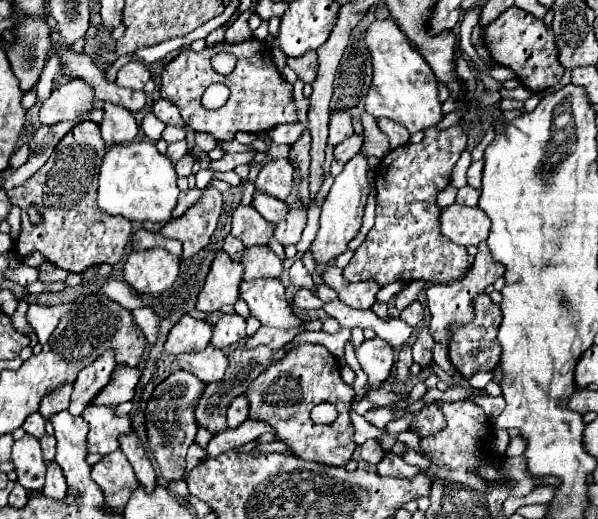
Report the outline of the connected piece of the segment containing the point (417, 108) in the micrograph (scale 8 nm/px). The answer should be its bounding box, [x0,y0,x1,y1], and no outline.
[364,19,442,135]

